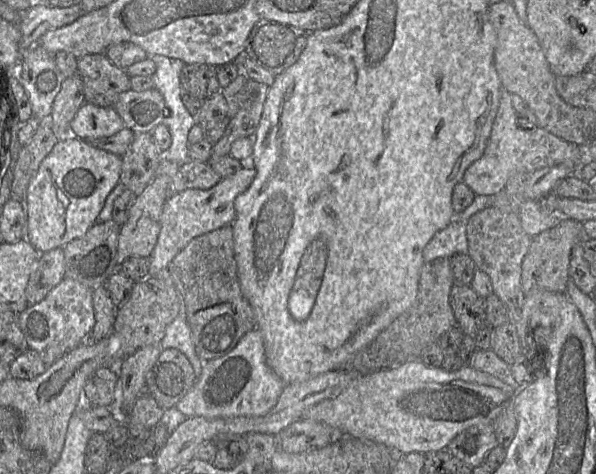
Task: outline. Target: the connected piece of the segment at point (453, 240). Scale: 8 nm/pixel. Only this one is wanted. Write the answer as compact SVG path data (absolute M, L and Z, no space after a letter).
M453 220L446 228L438 231L423 250L424 262L438 258L450 258L455 254L468 254L466 224Z

